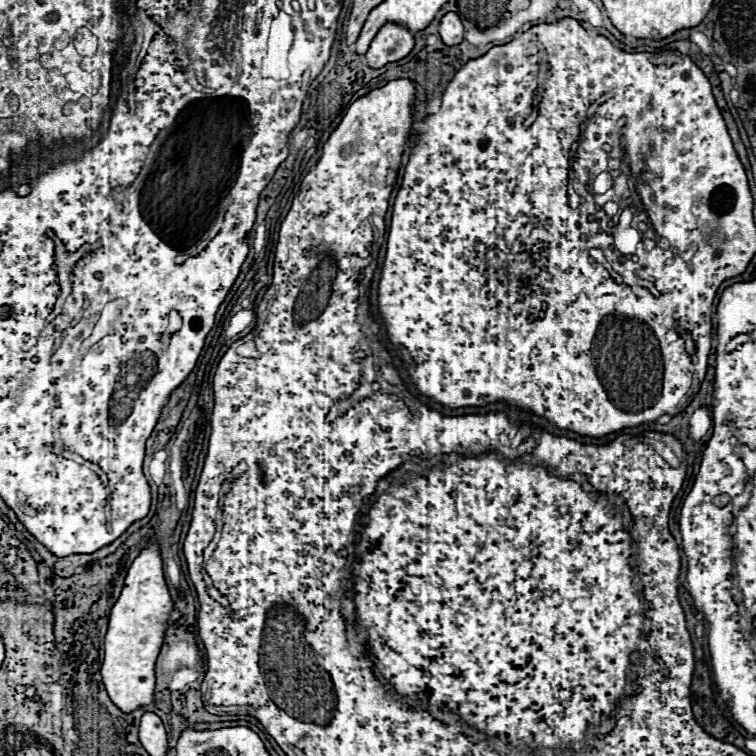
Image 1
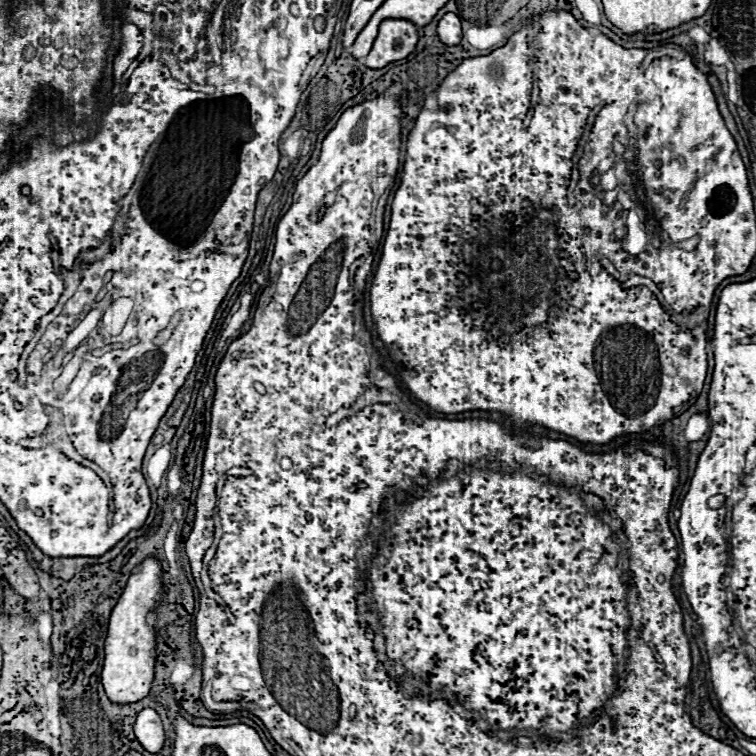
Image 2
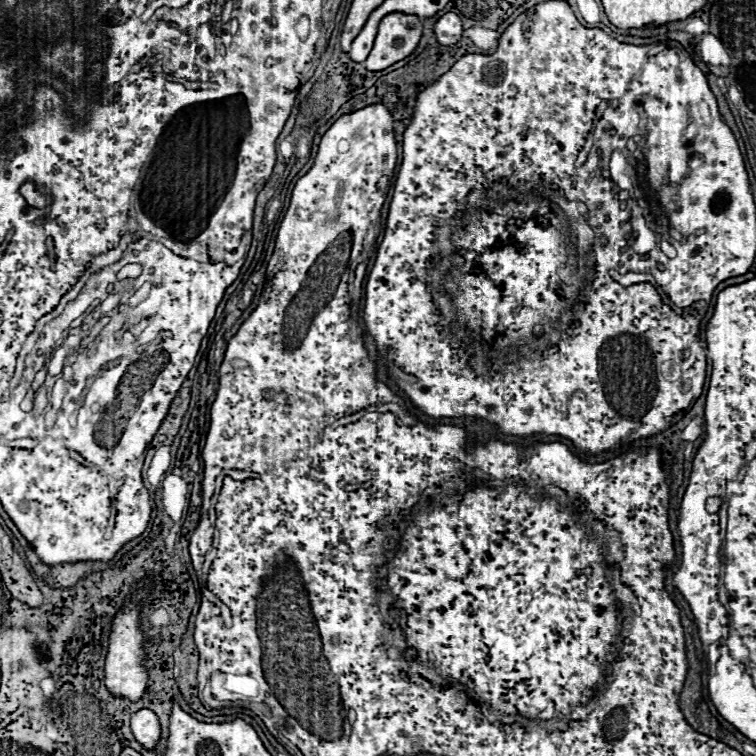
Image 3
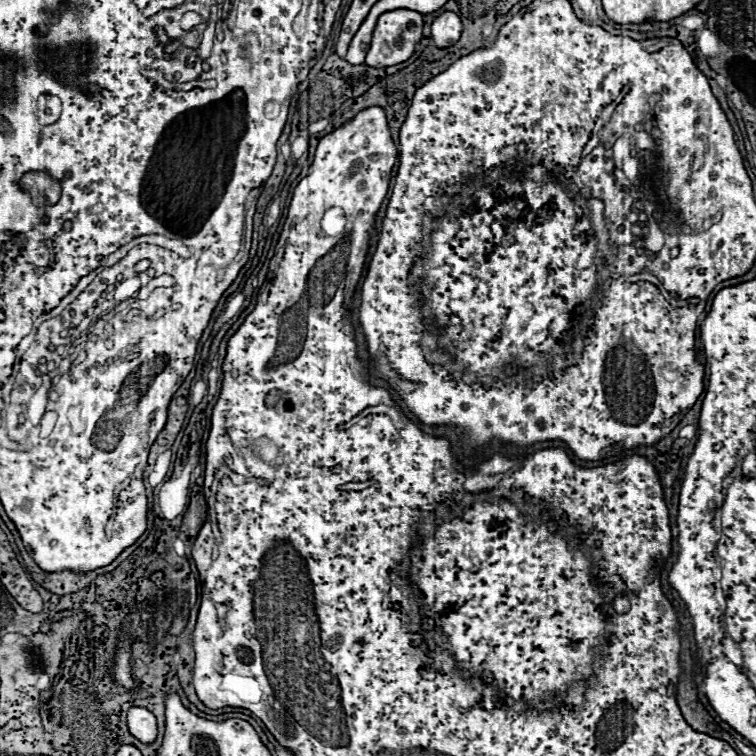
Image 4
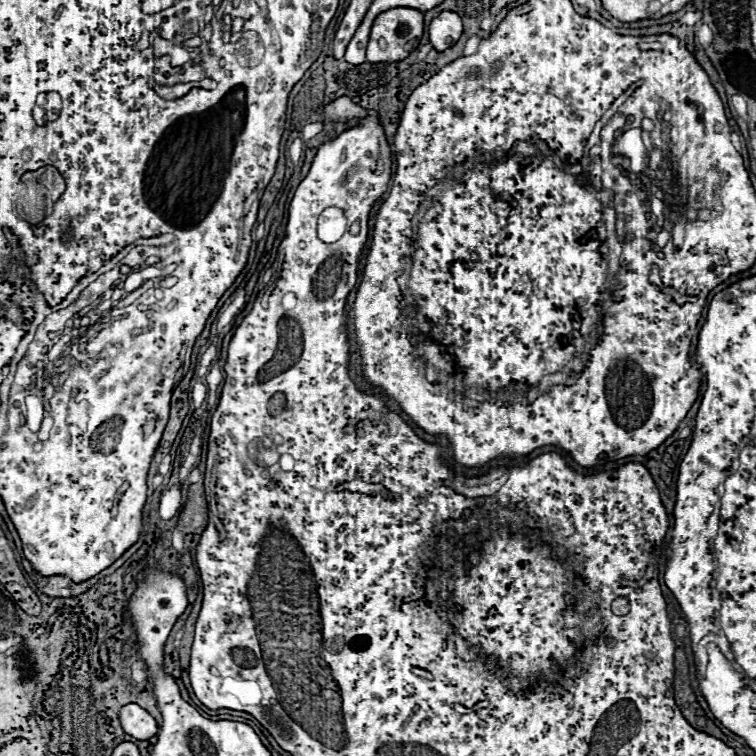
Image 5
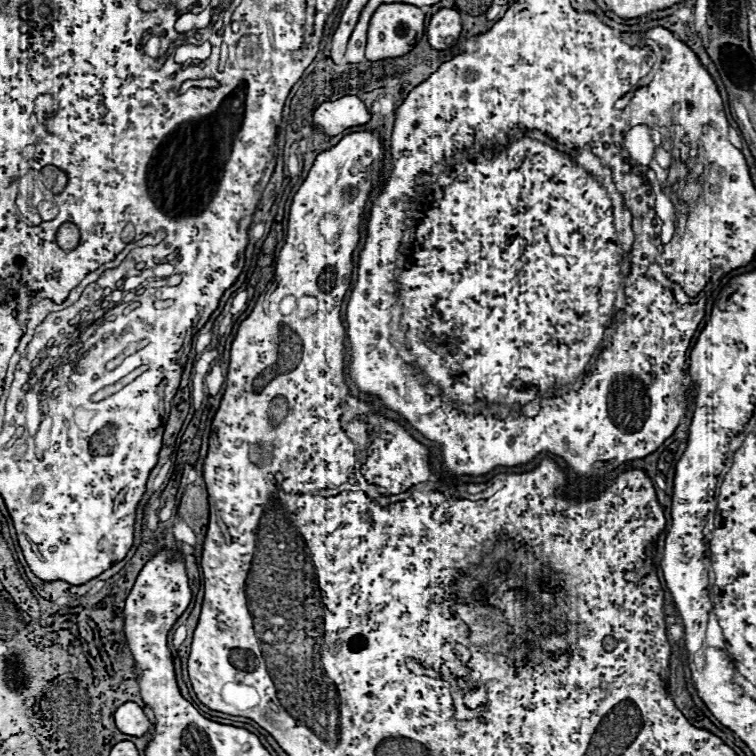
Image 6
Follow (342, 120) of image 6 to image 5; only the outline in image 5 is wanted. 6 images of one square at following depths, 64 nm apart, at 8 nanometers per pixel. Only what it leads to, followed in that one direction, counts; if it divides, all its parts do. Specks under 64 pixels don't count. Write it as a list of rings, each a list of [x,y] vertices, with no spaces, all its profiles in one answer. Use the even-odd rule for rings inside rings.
[[[344,96],[326,106],[326,118],[330,118],[332,122],[350,120],[350,118],[362,120],[364,116],[366,116],[366,110],[360,108],[358,104],[354,104],[350,98],[344,98]]]

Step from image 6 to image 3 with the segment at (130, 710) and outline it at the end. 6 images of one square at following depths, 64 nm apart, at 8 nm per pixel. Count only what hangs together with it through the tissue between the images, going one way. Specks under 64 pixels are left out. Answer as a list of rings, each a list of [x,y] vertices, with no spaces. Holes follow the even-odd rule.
[[[142,708],[132,716],[132,732],[136,736],[136,740],[146,748],[146,750],[154,750],[158,740],[160,740],[160,722],[158,716],[148,710]]]

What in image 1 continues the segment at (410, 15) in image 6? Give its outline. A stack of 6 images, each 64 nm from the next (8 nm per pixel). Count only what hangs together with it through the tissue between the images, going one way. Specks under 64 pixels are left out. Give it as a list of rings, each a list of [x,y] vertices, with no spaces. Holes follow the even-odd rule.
[[[386,24],[374,36],[366,52],[366,62],[370,68],[382,68],[390,62],[406,58],[412,48],[414,48],[414,36],[406,28]]]

